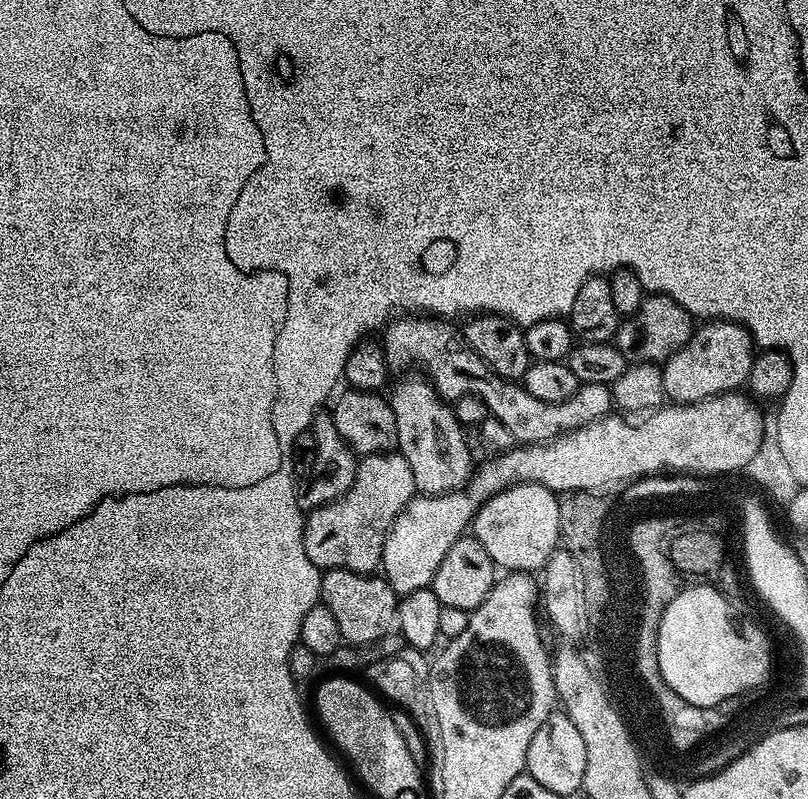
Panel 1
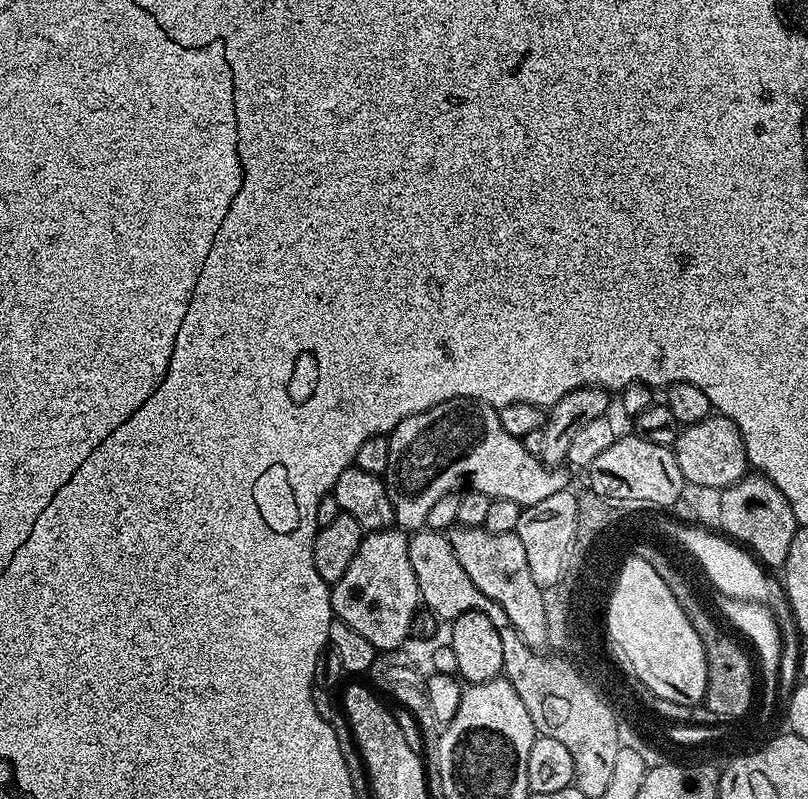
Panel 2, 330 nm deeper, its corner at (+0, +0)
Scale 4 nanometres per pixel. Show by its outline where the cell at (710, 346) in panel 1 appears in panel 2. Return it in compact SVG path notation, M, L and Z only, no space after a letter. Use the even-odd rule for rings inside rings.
M710 414L702 422L687 425L677 438L674 451L678 470L682 470L685 481L692 486L723 490L741 480L750 468L738 426L719 414Z

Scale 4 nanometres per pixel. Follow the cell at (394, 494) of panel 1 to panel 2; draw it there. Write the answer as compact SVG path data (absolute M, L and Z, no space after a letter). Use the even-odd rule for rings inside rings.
M396 526L367 533L358 554L346 566L346 574L331 585L333 617L346 622L350 630L358 630L370 646L384 654L399 649L396 647L410 636L412 621L422 604L414 566L410 566L408 538L409 533Z

